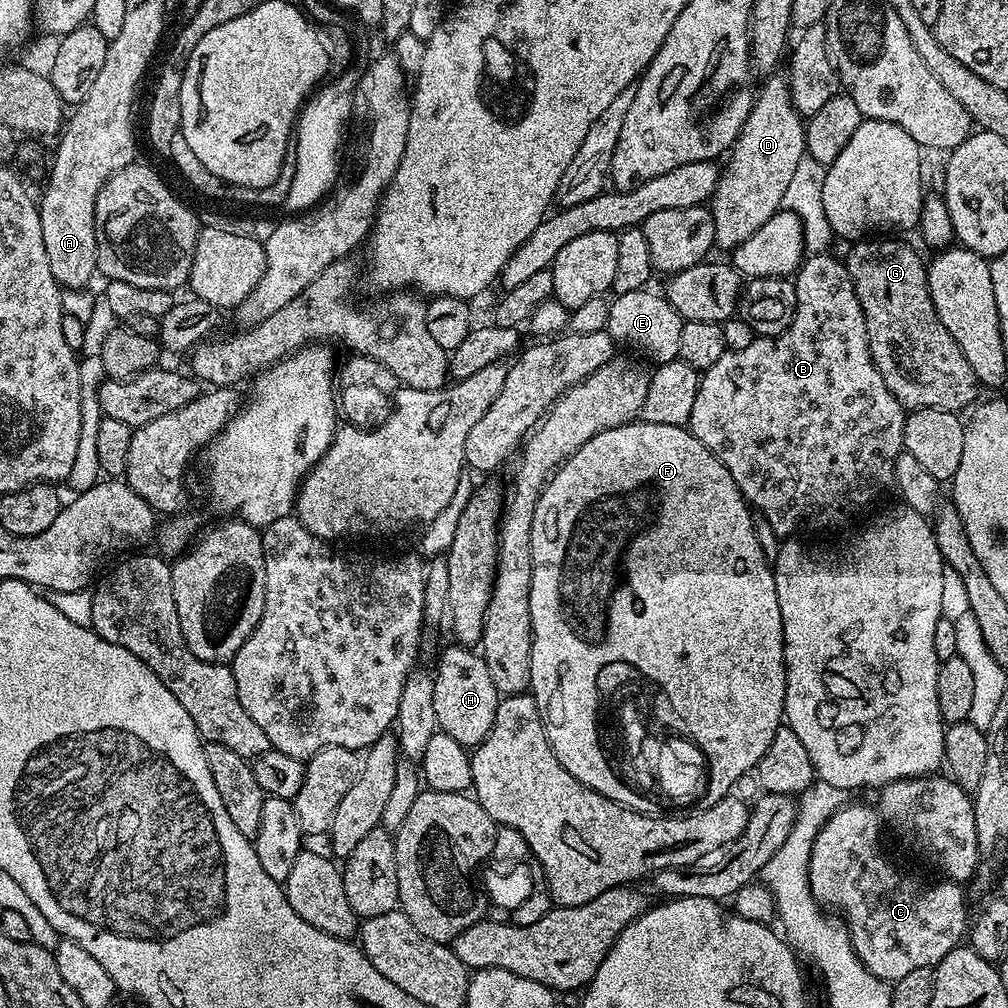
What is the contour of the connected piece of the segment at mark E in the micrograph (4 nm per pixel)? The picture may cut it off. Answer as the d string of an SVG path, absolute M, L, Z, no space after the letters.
M641 290L616 296L608 308L606 331L617 345L625 344L626 347L633 348L638 355L653 360L653 365L669 364L680 355L685 321L676 313L674 306L668 304L663 295L656 293L655 296L648 291Z

